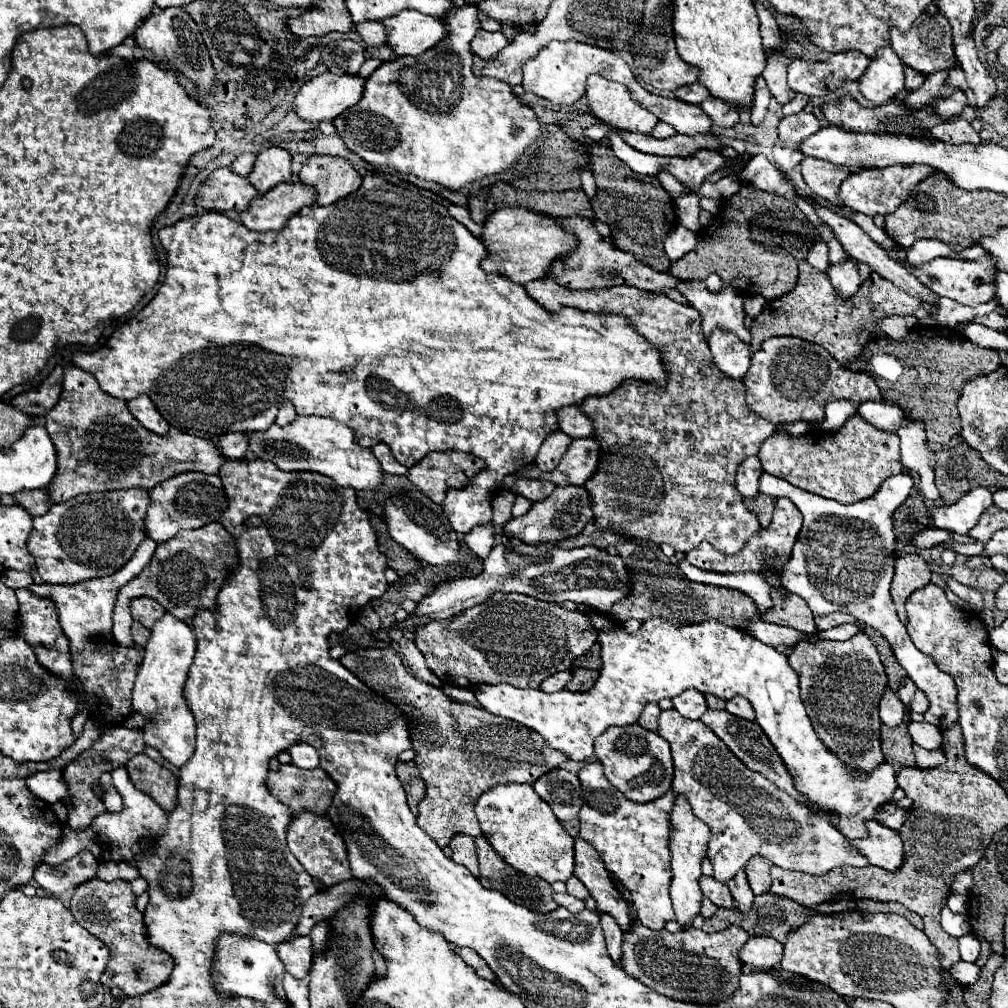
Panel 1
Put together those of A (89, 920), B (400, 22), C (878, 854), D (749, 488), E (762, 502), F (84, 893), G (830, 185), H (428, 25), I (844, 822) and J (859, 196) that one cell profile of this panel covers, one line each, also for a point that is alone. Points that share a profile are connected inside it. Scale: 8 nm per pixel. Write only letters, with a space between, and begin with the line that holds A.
A F
B H
C
D
E
G
I
J

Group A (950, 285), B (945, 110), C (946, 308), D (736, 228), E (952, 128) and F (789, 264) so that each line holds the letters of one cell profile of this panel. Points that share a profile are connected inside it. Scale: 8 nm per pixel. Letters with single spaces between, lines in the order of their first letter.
A
B
C
D F
E

